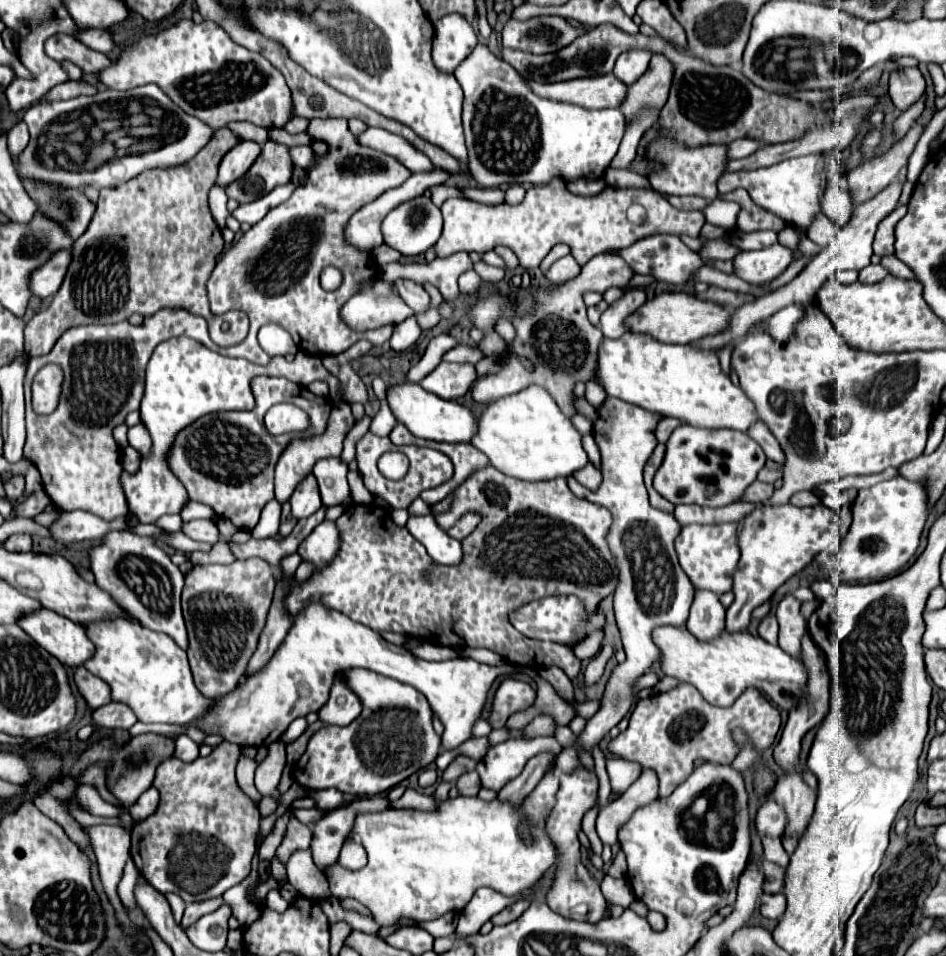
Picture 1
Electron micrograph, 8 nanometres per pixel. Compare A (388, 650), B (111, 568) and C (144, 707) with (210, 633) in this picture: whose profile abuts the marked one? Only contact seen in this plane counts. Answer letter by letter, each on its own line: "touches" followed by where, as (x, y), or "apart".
A: touches (229, 691)
B: touches (183, 615)
C: touches (193, 679)

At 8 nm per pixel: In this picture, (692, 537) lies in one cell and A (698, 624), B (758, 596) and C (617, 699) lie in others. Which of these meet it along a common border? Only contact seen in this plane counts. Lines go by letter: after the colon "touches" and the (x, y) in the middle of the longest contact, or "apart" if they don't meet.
A: touches (707, 589)
B: touches (738, 555)
C: touches (679, 561)

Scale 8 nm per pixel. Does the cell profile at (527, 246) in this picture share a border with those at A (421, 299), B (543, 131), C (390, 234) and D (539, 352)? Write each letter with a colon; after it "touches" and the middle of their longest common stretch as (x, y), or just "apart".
A: apart
B: touches (549, 181)
C: touches (441, 229)
D: touches (592, 258)

